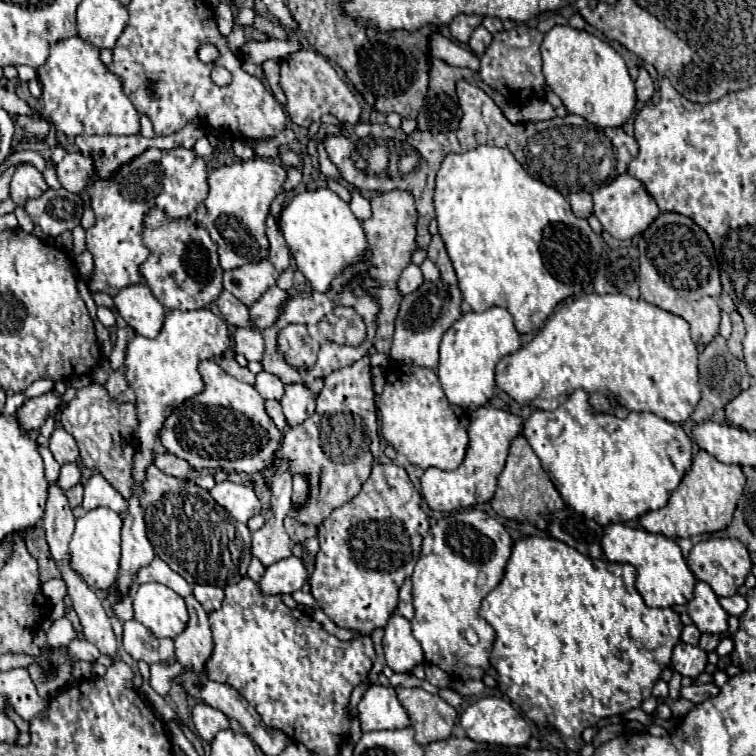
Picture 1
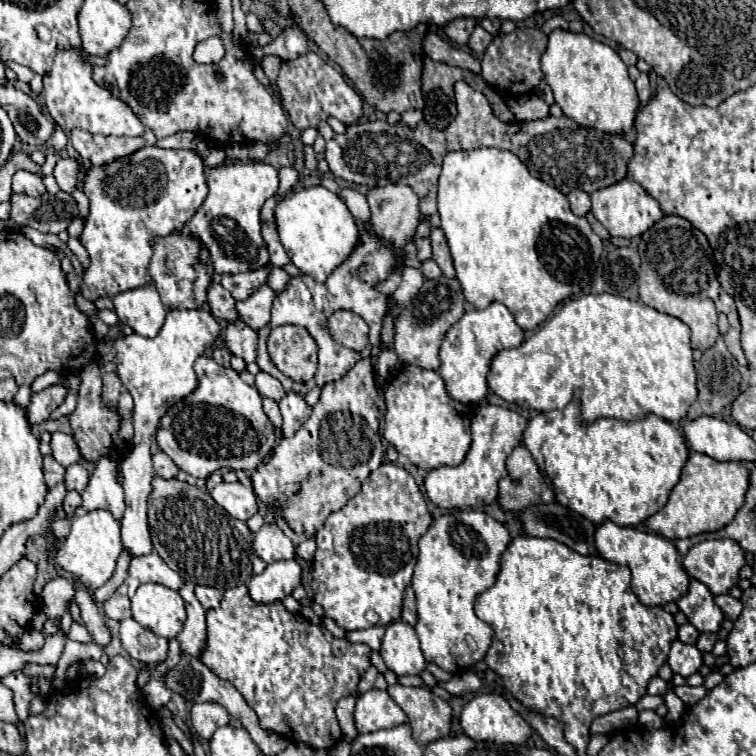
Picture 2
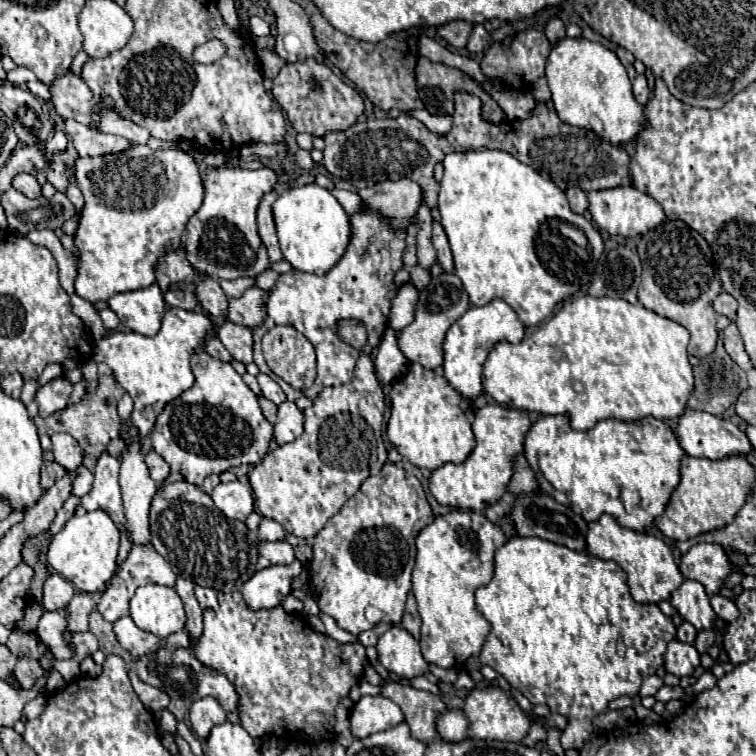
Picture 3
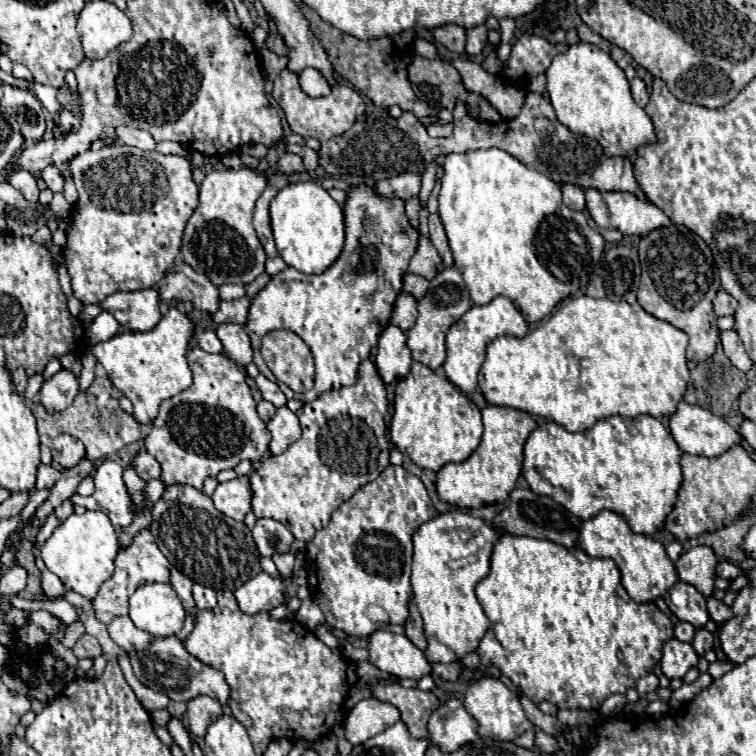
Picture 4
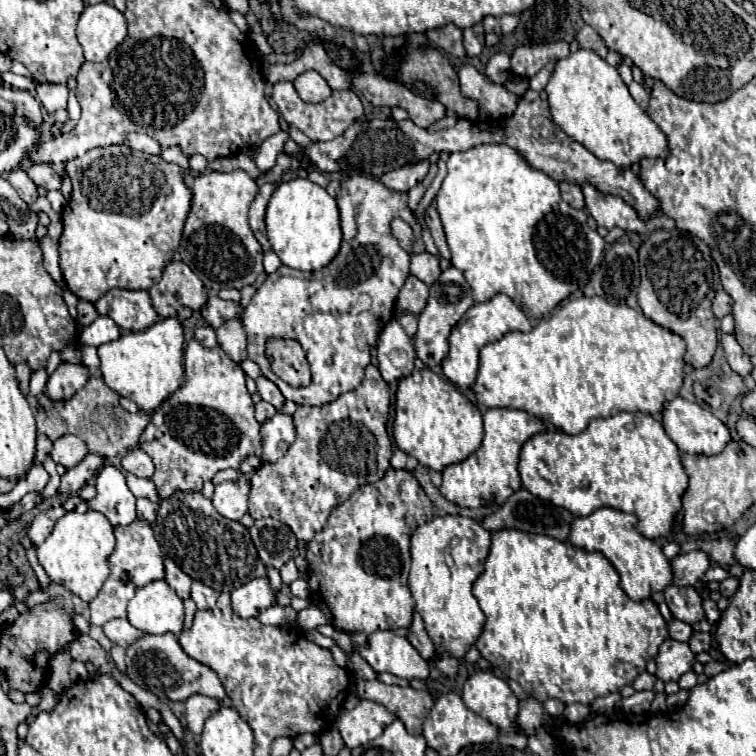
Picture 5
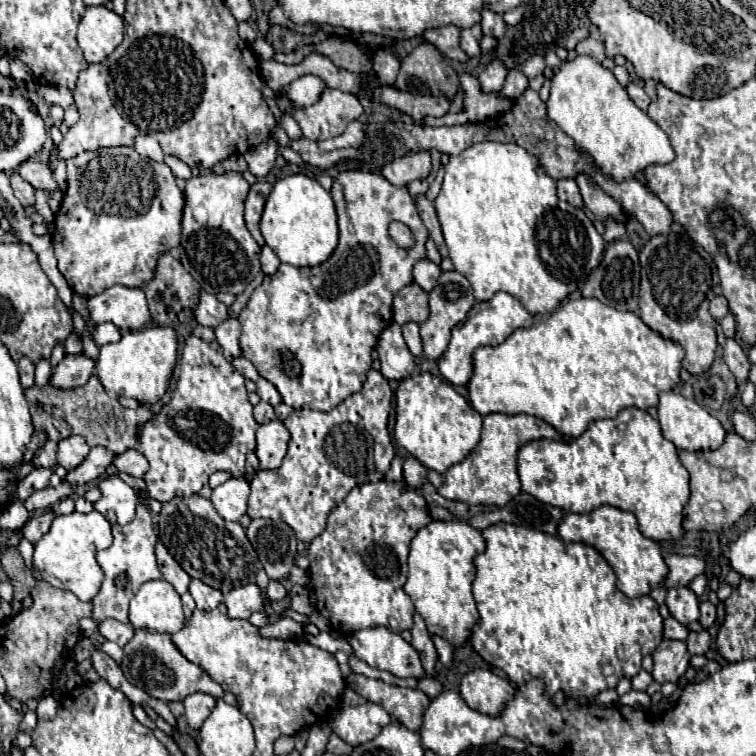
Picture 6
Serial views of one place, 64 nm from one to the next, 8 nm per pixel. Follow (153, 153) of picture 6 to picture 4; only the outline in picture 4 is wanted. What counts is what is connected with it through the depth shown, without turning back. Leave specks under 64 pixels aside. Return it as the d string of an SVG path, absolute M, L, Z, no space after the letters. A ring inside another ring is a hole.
M120 126L120 128L116 128L116 136L124 144L136 146L136 148L142 148L142 150L154 150L154 146L156 146L156 142L152 140L152 136L148 132L132 128L132 126Z

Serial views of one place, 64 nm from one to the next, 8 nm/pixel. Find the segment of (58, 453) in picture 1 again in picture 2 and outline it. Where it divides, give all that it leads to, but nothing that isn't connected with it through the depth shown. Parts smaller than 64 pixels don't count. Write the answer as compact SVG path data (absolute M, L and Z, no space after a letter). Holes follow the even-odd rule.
M54 432L52 434L52 440L50 440L50 446L52 446L52 456L66 468L74 462L78 462L82 456L80 456L80 450L78 450L78 444L74 442L74 438L70 434L64 434L64 432Z

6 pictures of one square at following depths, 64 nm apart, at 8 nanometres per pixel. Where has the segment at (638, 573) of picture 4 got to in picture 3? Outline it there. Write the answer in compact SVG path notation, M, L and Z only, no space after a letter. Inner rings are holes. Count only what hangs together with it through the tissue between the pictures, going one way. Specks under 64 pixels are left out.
M604 514L600 520L588 524L588 552L602 558L614 560L620 568L628 572L628 586L630 594L640 604L658 604L668 600L676 588L684 582L684 576L674 560L672 546L668 546L662 538L656 538L646 532L634 532L616 524L616 520Z

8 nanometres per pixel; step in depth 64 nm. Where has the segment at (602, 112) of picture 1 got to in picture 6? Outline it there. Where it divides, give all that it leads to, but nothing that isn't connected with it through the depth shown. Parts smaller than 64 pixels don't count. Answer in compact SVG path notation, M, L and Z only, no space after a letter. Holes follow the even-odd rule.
M592 56L564 60L550 82L550 98L546 102L548 118L554 120L582 152L594 158L600 172L622 182L650 164L668 164L674 160L674 150L664 130L632 104L626 88Z

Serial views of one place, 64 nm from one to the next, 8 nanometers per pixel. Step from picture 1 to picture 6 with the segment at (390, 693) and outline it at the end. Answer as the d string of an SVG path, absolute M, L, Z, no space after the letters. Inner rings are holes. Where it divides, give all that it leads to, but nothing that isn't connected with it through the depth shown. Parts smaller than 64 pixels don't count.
M366 702L360 706L342 706L340 712L330 718L330 728L346 742L352 746L366 744L368 740L374 740L384 726L392 722L390 714L374 704Z

